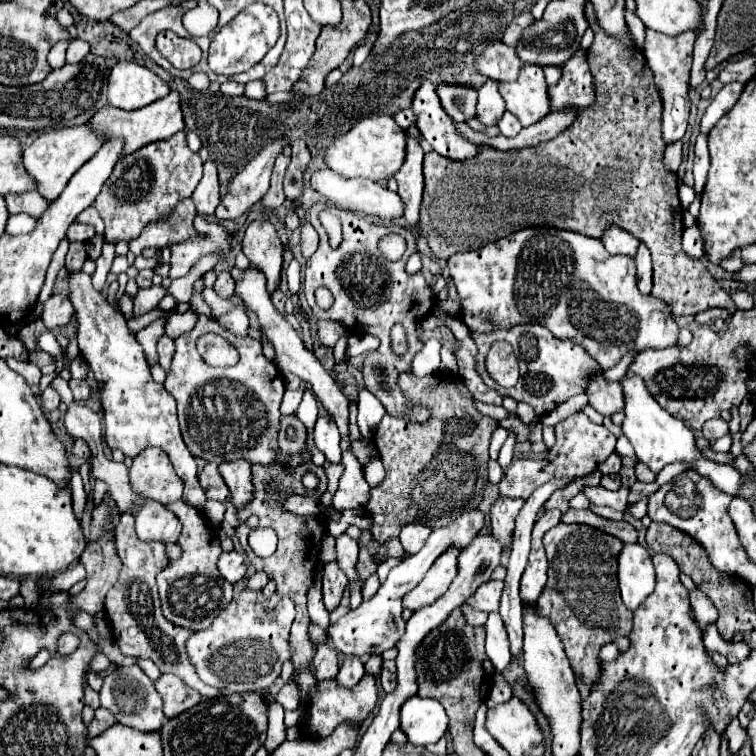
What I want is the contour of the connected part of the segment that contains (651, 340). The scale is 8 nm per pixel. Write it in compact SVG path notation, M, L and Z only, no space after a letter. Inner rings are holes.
M544 226L526 228L496 242L490 242L480 250L454 254L452 258L448 258L448 270L460 296L460 318L472 332L490 334L498 328L508 330L518 324L536 322L548 328L556 338L584 346L602 366L602 370L616 366L628 352L678 346L680 330L674 320L672 308L652 294L640 294L640 290L636 288L634 260L628 256L612 256L606 252L600 240L576 232Z

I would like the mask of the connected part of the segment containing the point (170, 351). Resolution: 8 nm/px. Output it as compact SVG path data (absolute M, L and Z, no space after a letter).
M162 336L158 340L158 356L160 356L160 362L164 360L162 368L168 372L170 370L170 362L172 362L172 356L174 356L174 340L168 338L168 336Z

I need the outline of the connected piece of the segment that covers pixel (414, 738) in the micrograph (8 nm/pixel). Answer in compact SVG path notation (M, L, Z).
M412 696L408 702L404 702L404 706L400 710L400 728L406 732L410 744L428 746L428 744L438 742L448 732L448 714L446 714L444 706L440 706L440 702L436 702L434 698Z

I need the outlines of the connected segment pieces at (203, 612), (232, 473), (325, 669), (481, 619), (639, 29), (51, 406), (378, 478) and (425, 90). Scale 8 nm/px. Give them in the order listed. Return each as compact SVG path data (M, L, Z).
M174 502L168 504L180 522L184 524L182 536L178 544L182 546L182 556L176 562L170 562L166 570L158 574L158 590L160 590L160 600L162 600L162 612L164 616L176 624L184 626L190 630L204 630L212 624L216 614L232 602L234 586L222 578L222 574L216 570L216 558L220 558L222 548L216 532L206 524L206 518L200 510L188 506L186 502Z
M228 462L218 466L220 476L228 484L232 492L232 502L236 508L244 506L252 498L252 482L250 482L250 462Z
M324 644L324 646L316 648L314 668L316 668L318 680L336 678L336 674L338 674L338 654L330 644Z
M462 606L462 612L464 612L468 624L472 624L472 626L484 626L484 622L486 622L486 618L488 618L488 614L478 612L478 610L472 610L470 606Z
M627 8L625 18L626 22L628 22L628 26L630 26L630 32L632 32L634 44L644 52L644 42L646 42L646 26L644 26L644 22L640 22L640 18Z
M46 388L40 398L42 398L42 410L46 414L52 414L58 408L58 404L60 404L60 396L52 388Z
M370 452L370 462L364 464L364 476L370 486L378 486L384 480L384 466L376 452Z
M422 82L422 84L420 84L420 88L416 90L416 94L414 94L414 98L412 98L412 106L410 106L410 108L412 108L412 112L416 114L416 126L418 126L418 130L422 132L422 136L430 142L430 146L432 146L438 154L442 154L442 156L446 156L446 158L472 158L472 156L476 156L476 146L470 144L468 140L464 140L464 138L456 132L454 122L452 122L452 120L448 118L448 114L442 110L440 100L438 100L438 96L436 96L432 84L428 84L428 82Z

